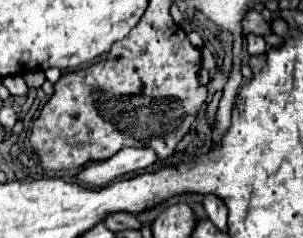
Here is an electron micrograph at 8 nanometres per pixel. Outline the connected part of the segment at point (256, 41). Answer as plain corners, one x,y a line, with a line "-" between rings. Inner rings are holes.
247,35
247,51
249,55
259,55
259,53
265,53
267,51
267,45
265,45
265,39
259,37
259,35

